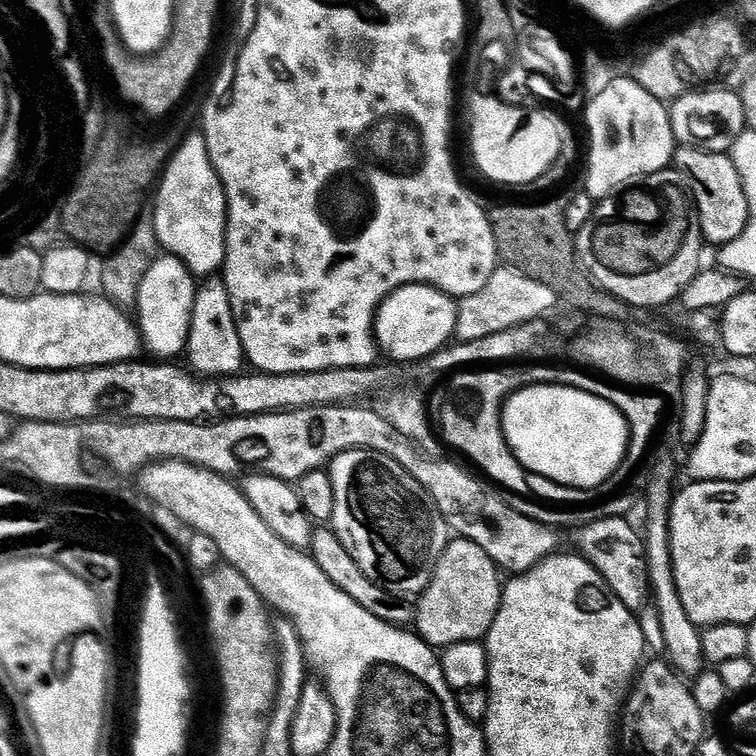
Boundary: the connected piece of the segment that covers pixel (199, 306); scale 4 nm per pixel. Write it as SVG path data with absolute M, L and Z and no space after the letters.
M210 278L197 287L186 349L187 360L189 364L187 367L204 378L229 378L243 369L240 367L245 367L246 357L242 338L238 338L238 326L234 322L232 299L223 279Z

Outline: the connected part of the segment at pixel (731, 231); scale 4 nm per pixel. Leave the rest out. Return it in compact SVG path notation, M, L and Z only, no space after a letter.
M677 147L675 167L680 167L692 179L690 196L700 217L700 231L709 245L723 246L734 242L748 225L748 199L742 178L731 155L723 151L704 151L700 148Z

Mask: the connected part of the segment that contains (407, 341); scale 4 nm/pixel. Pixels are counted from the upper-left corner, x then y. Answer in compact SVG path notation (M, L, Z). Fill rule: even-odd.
M407 284L394 290L376 311L376 342L392 362L417 362L442 349L456 335L457 301L429 284Z

